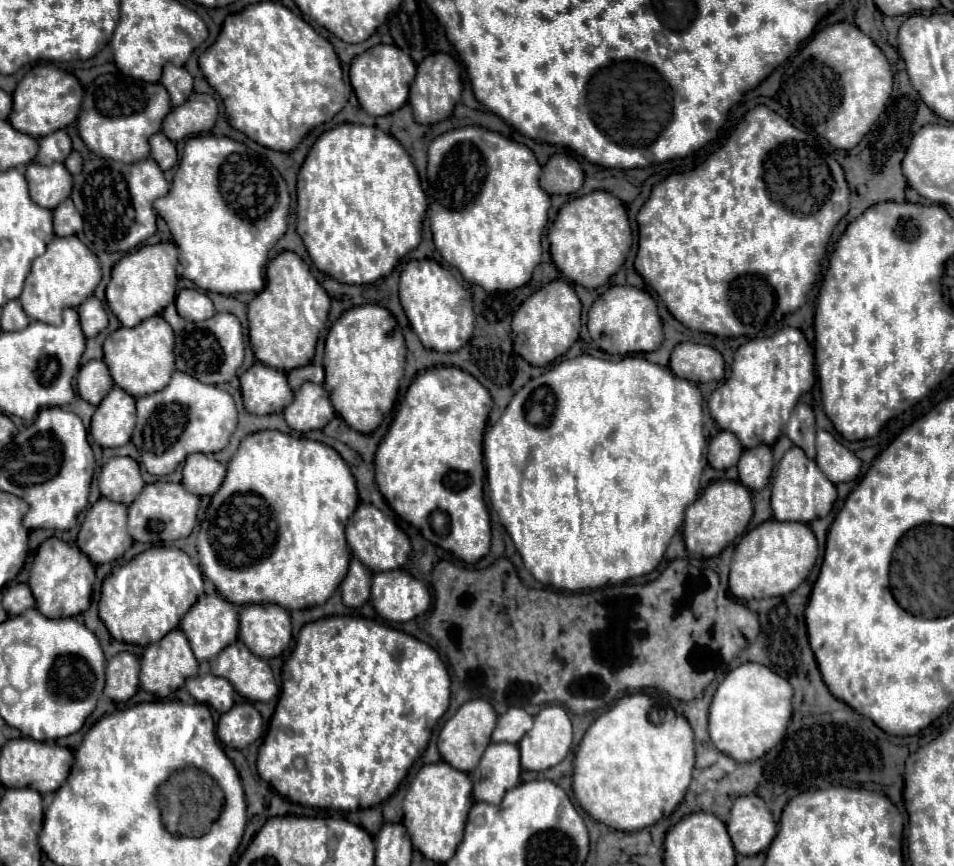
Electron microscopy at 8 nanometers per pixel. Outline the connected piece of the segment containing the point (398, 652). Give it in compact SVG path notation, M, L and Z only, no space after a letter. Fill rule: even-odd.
M327 616L315 622L309 622L301 628L295 648L289 656L289 660L283 664L283 684L281 684L281 696L275 708L275 714L269 724L269 732L259 748L257 758L257 772L263 780L267 780L281 796L289 798L291 802L303 804L303 806L315 806L315 808L333 808L333 810L359 810L359 808L371 808L387 800L397 786L407 776L411 764L421 756L421 752L427 748L427 742L431 738L433 726L439 722L439 718L447 712L449 706L449 674L443 666L439 654L427 646L425 642L419 642L411 634L405 634L401 630L383 626L371 618L363 616Z

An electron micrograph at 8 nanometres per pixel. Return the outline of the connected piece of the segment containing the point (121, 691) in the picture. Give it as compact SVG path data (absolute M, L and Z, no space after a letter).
M119 652L107 664L105 696L113 702L127 702L139 690L139 660L131 652Z

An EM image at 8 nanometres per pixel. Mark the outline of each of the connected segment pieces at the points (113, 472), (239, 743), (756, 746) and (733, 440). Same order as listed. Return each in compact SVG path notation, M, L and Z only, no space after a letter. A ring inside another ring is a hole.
M115 456L111 458L99 474L99 490L105 498L113 500L113 502L121 502L125 506L129 506L139 492L143 490L145 482L139 470L137 460L125 456Z
M249 702L235 704L229 712L221 714L217 724L219 740L229 748L247 748L263 732L261 714Z
M745 662L731 670L719 684L709 708L709 736L717 750L737 762L751 762L771 750L785 734L791 720L793 686L757 662Z
M723 430L717 436L713 436L713 440L709 442L707 460L713 468L727 470L727 468L737 464L737 458L741 456L741 452L743 452L743 448L737 442L737 436Z

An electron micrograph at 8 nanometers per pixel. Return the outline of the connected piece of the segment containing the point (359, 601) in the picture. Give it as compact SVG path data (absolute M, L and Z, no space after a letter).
M353 558L349 564L349 572L341 582L343 604L351 608L363 606L369 600L371 578L373 578L373 572L367 566L363 566L357 558Z

